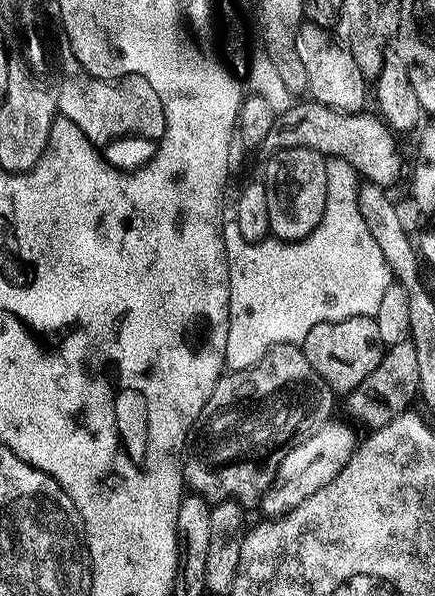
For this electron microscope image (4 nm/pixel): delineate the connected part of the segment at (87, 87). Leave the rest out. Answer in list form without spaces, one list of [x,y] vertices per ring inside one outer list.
[[[69,67],[61,80],[56,82],[57,97],[55,103],[60,109],[71,111],[76,125],[86,132],[86,139],[95,148],[95,141],[101,139],[103,143],[109,141],[111,131],[137,131],[147,137],[155,137],[153,113],[156,109],[163,109],[162,100],[151,87],[149,78],[128,72],[120,78],[121,85],[104,85],[104,80],[88,77],[85,72]]]

